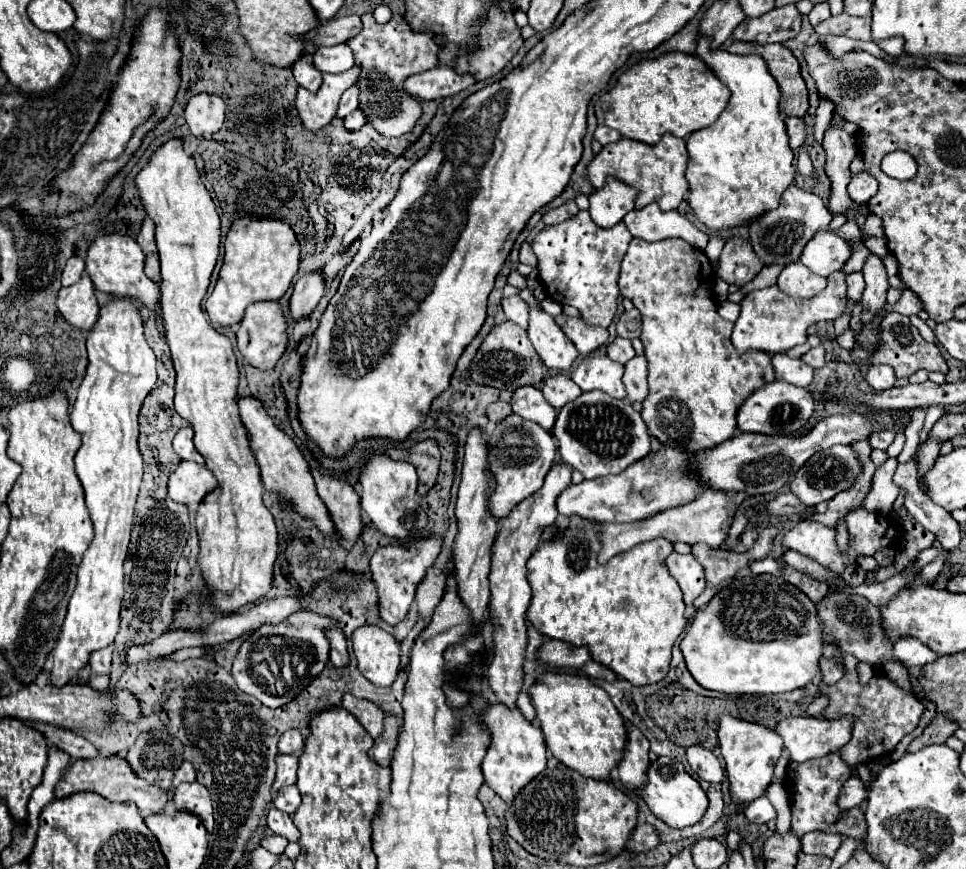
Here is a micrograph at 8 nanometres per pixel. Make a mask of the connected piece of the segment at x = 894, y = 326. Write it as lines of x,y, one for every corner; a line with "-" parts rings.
890,312
882,320
882,348
870,356
870,364
888,364
894,368
898,378
912,376
918,368
924,368
928,372
948,372
948,364
944,356
940,354
940,348
936,344
924,342
920,332
910,324
908,316
902,316
898,312

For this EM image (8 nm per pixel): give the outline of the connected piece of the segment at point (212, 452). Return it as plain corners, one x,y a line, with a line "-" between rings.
178,136
164,142
150,156
148,164
136,176
136,190
144,204
146,214
156,224
156,244
162,266
162,320
164,320
164,336
168,340
172,362
176,368
176,396
174,408
176,412
190,422
194,428
194,446
202,454
206,468
216,476
218,486
212,494
208,494
196,516
196,528
200,538
200,570
212,594
212,604
222,612
234,612
248,602
258,602
272,584
272,568
278,552
278,532
274,524
274,516
262,502
262,480
256,460
252,456
246,430
238,416
236,406
236,386
238,386
238,364
232,352
232,344
226,336
218,334
206,320
202,312
202,298
208,290
212,270
220,252
220,218
216,206
212,202
210,192
202,184
200,172
192,156
186,156
182,148
182,140

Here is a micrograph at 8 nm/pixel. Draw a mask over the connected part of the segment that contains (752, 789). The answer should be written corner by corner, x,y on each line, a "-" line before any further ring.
722,716
718,724
720,752
726,762
726,772
730,780
730,794
736,804
748,804
764,794
766,786
772,782
774,764
782,752
782,738
776,730
762,724
746,722
734,716

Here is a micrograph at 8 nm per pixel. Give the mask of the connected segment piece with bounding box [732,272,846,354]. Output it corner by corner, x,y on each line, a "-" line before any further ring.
834,272
828,276
828,286
816,294
814,298
798,302
788,294
782,294
778,286
768,286
762,290
748,292
740,302
740,316
734,322
732,344
738,352
746,350
764,350
768,354
786,352
792,346
804,344
808,336
808,326
820,320
836,320
842,312
846,312
846,284
844,274

